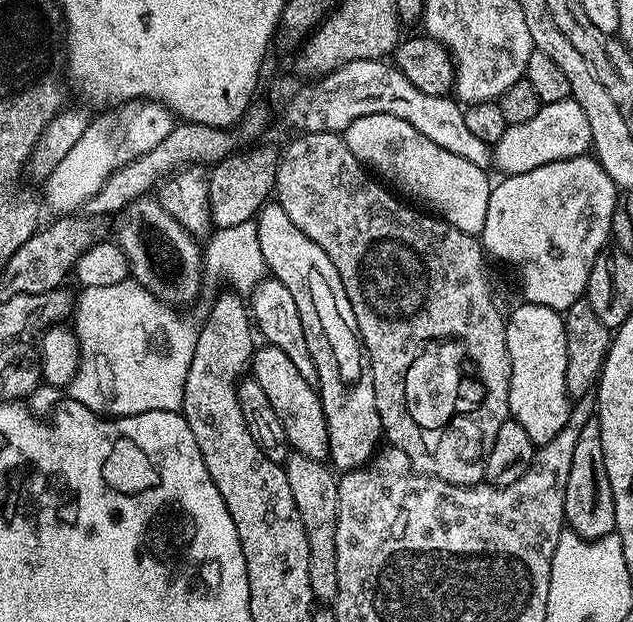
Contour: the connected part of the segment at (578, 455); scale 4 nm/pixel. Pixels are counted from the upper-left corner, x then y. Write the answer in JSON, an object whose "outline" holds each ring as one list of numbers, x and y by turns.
{"outline":[[599,421,588,422,578,436,578,445,574,448,570,464,570,480,566,480,564,489,564,520,567,529,583,538,605,538,615,531,614,492,610,488,610,476,606,476]]}

